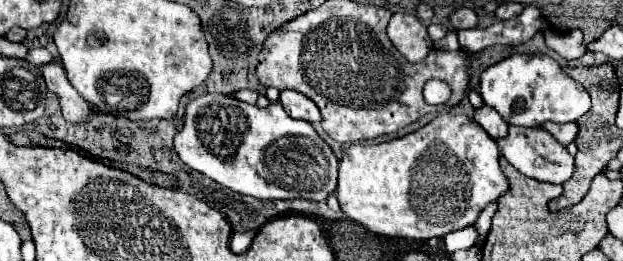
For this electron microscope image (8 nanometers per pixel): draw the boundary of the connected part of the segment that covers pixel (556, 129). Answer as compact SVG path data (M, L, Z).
M548 122L542 128L546 128L564 146L568 146L576 138L576 124L574 122L568 122L568 124L552 124L552 122Z

